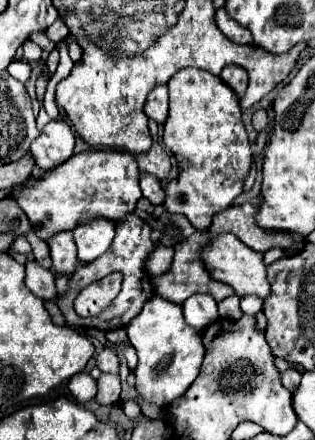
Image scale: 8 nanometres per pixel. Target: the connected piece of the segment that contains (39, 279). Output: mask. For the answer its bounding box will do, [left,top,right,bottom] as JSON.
[25,260,57,300]

